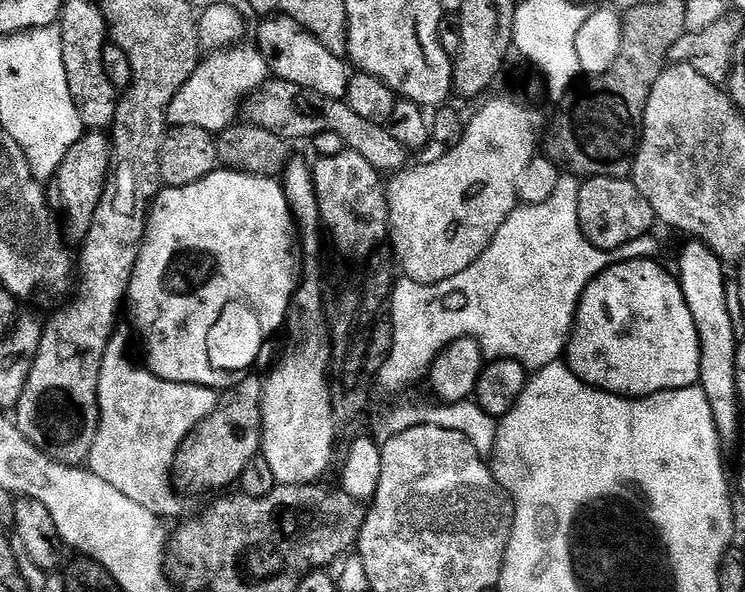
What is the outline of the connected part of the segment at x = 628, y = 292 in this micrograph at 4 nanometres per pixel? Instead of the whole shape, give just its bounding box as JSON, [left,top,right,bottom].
[566,259,700,398]

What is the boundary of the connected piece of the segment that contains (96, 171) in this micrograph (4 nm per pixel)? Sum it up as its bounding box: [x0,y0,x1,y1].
[50,130,112,242]

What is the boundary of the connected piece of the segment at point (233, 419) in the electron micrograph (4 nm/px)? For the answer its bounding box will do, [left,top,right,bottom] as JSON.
[175,374,264,488]

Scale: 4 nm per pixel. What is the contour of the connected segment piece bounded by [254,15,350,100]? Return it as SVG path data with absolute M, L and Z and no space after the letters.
M274 15L261 19L259 23L260 29L256 32L254 44L259 48L262 58L268 63L269 73L275 79L294 82L294 86L302 86L306 90L310 90L314 94L322 94L326 98L345 99L350 79L350 68L341 57L326 50L326 46L322 46L322 42L318 42L318 38L314 38L314 34L310 34L302 25L294 22L294 18Z

